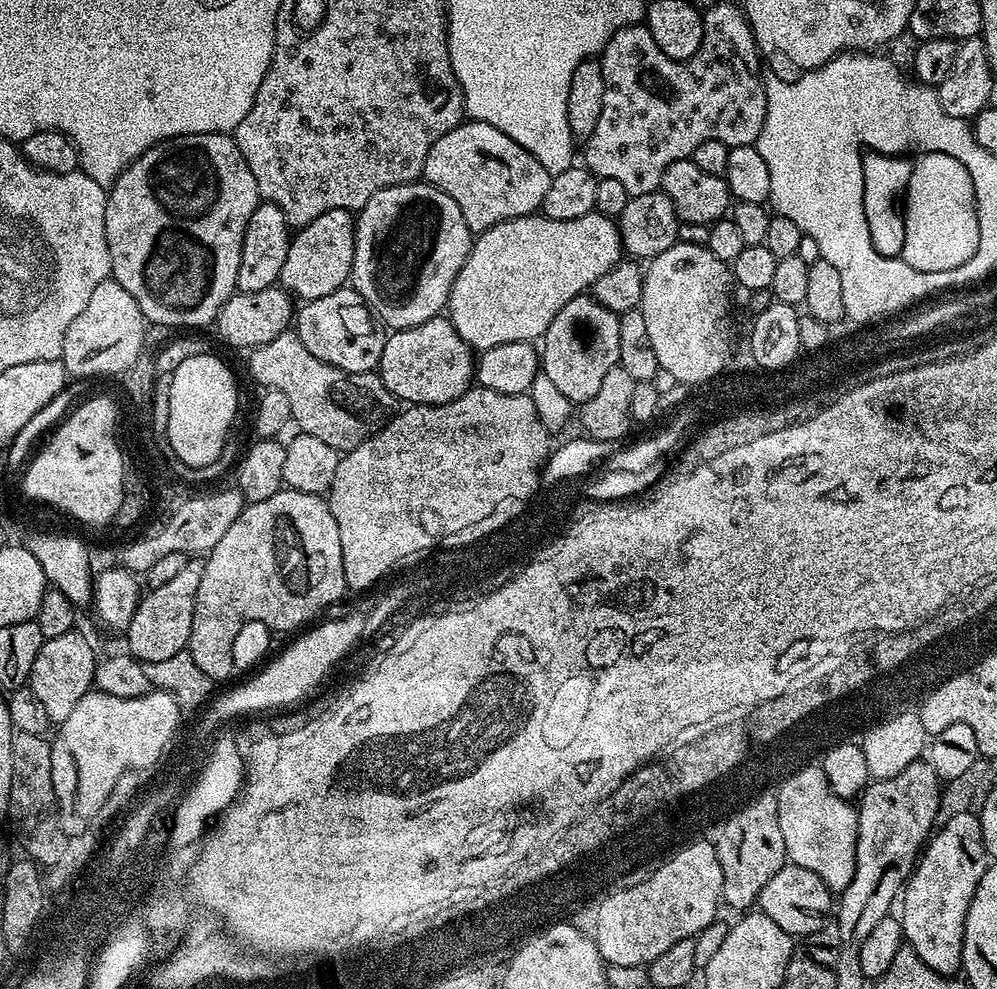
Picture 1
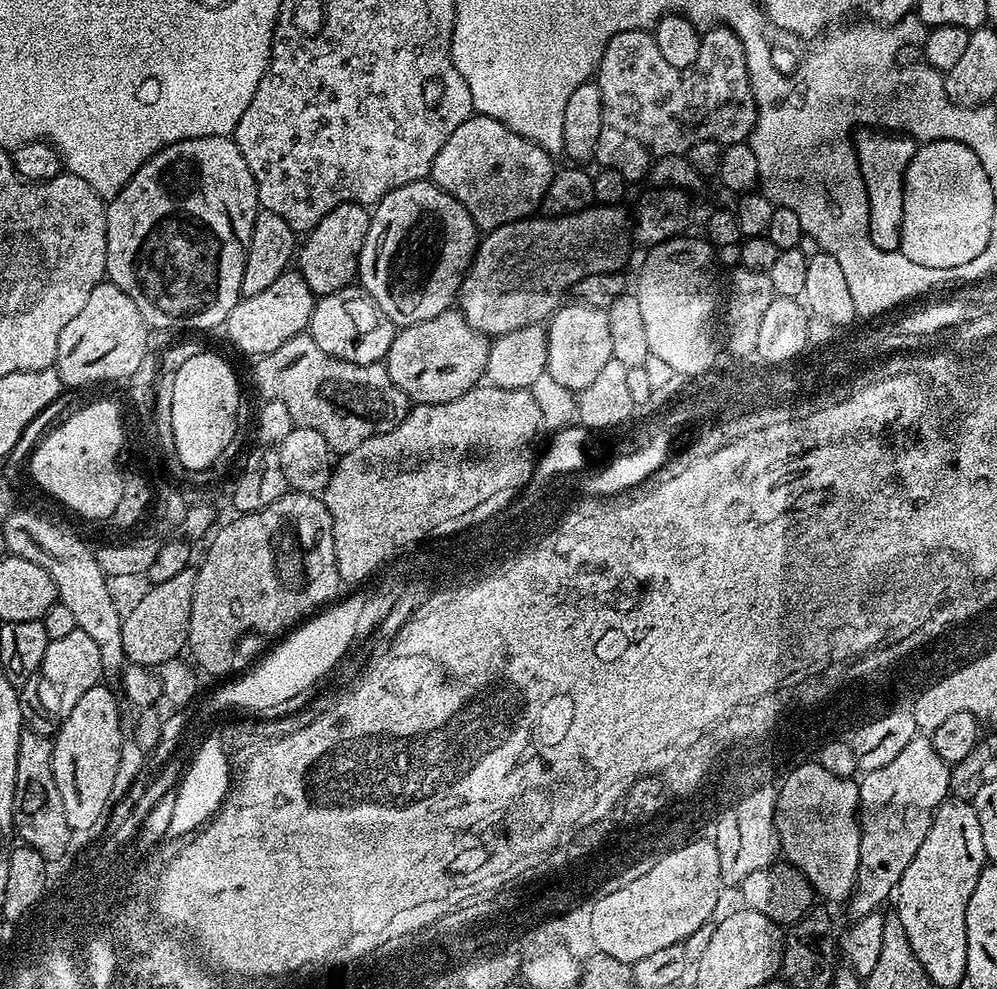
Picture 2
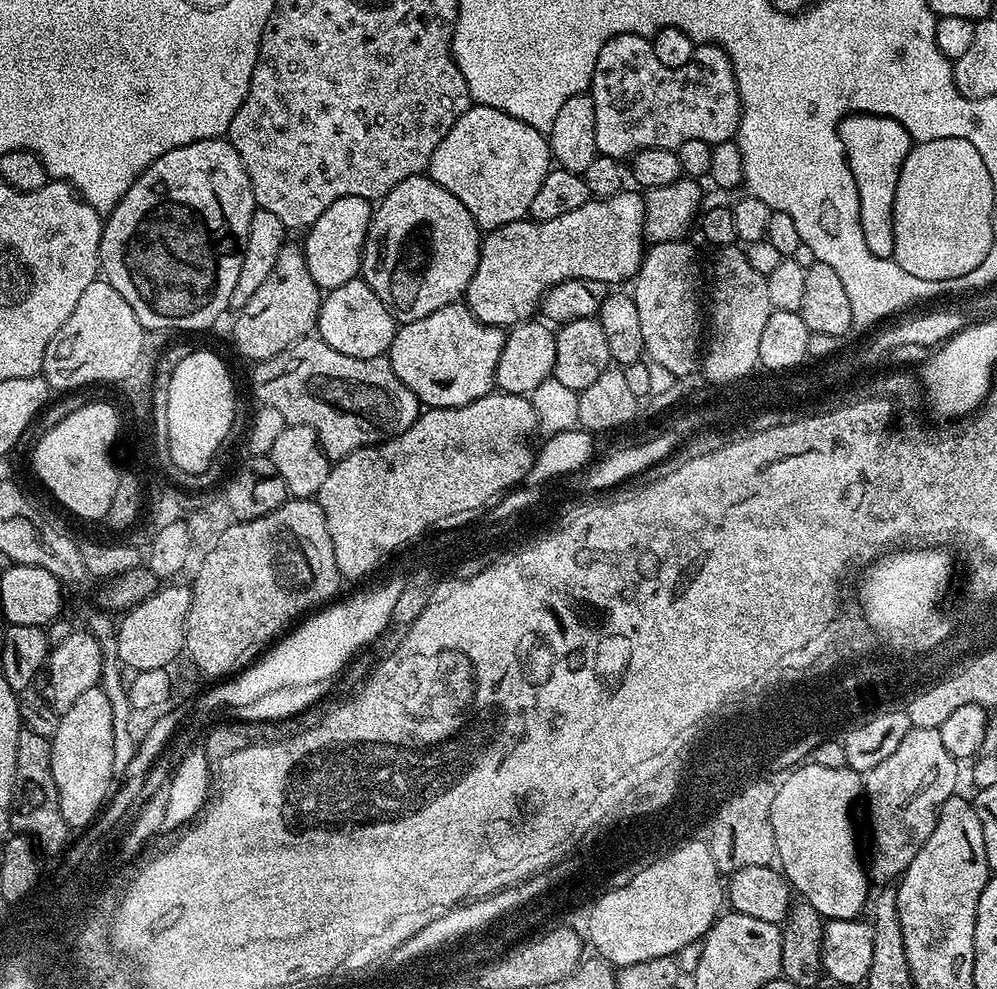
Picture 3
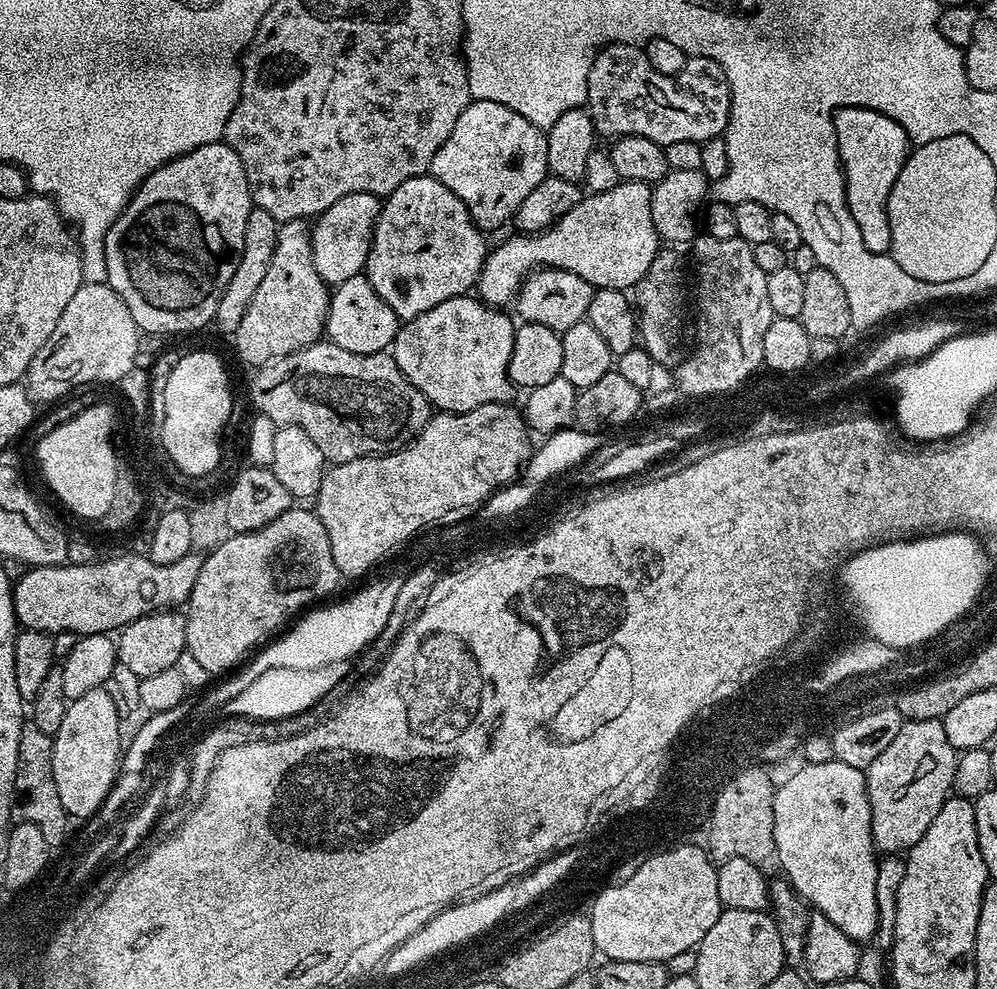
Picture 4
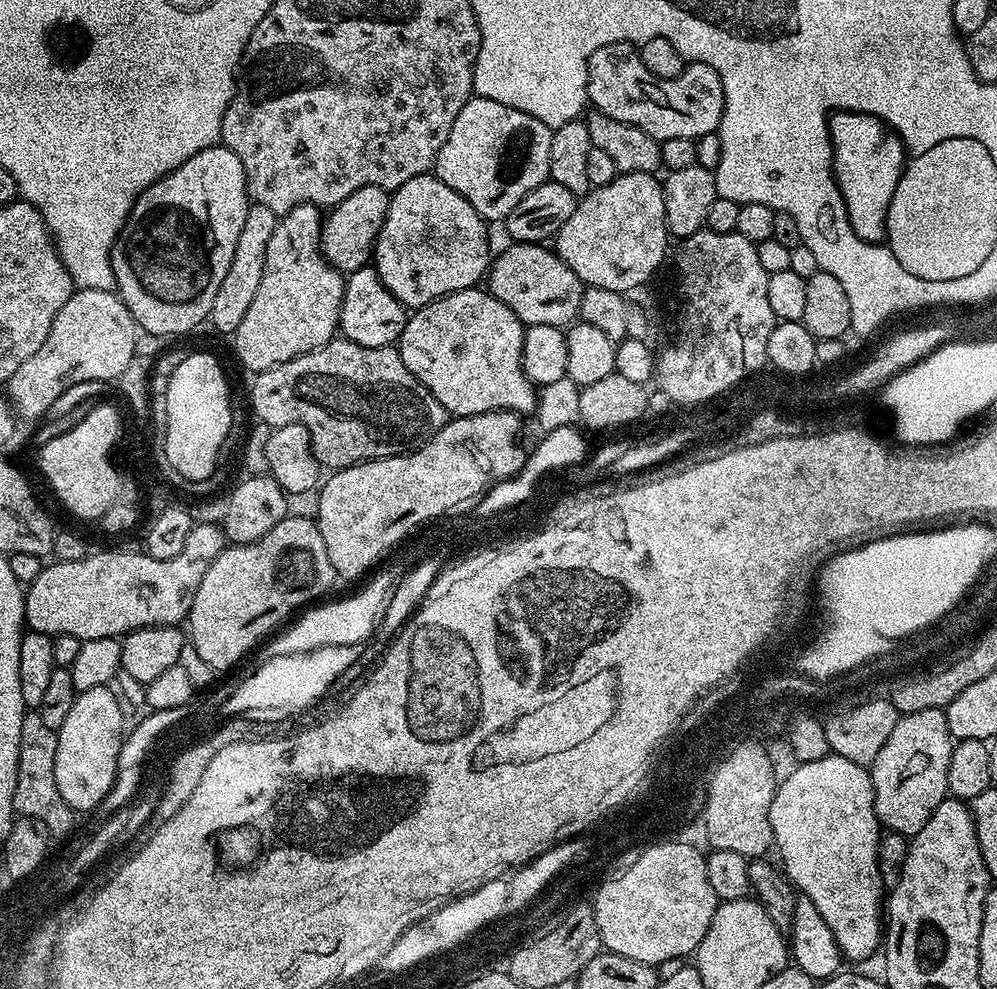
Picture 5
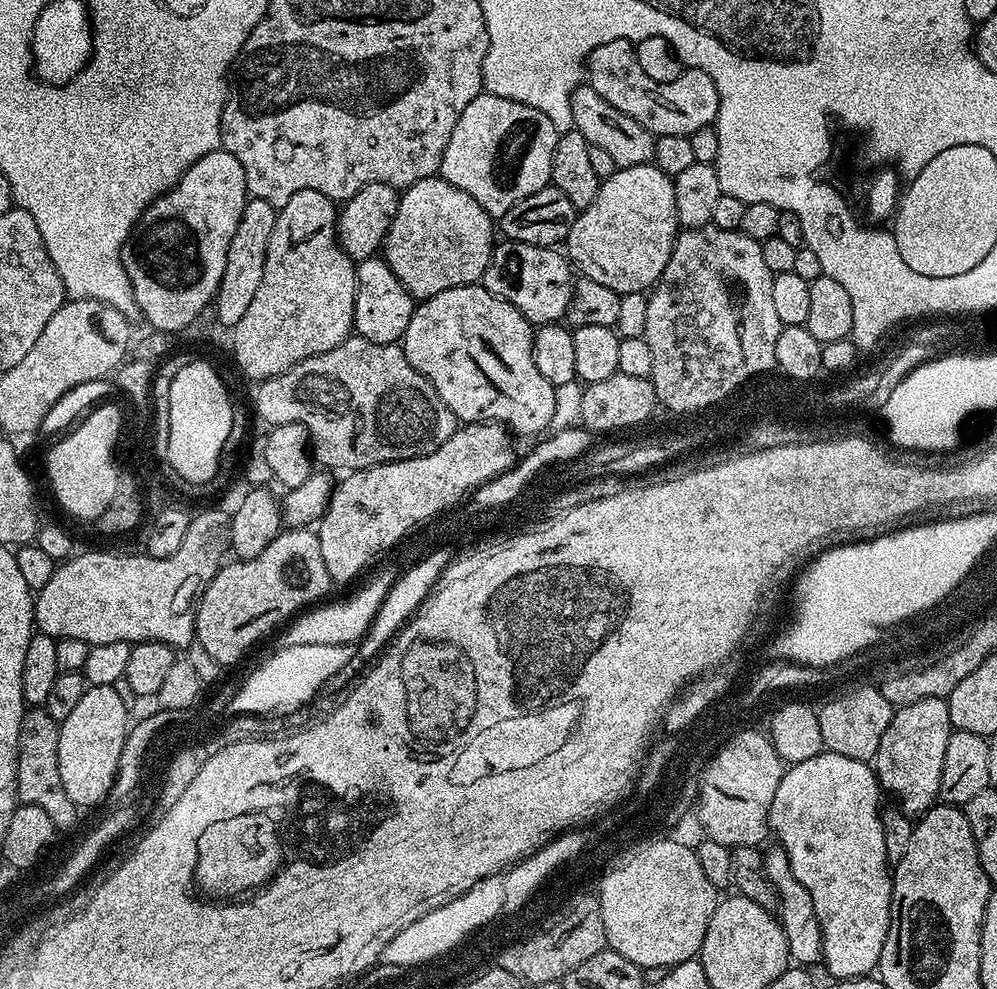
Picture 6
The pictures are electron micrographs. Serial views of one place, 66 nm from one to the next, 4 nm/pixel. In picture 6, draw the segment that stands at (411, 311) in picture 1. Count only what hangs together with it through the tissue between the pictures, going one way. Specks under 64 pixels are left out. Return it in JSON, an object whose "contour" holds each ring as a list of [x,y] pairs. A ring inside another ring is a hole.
{"contour":[[[439,175],[422,178],[400,192],[398,214],[390,222],[382,258],[413,301],[428,300],[442,290],[483,281],[494,247],[492,228],[494,232],[493,217],[466,190],[450,186]]]}

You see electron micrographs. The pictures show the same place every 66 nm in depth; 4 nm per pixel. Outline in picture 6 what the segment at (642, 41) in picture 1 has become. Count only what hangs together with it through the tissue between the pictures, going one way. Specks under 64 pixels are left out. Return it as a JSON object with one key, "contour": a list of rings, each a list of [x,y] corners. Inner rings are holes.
{"contour":[[[633,41],[602,42],[600,48],[596,48],[588,55],[586,80],[594,90],[598,90],[598,94],[602,94],[602,98],[606,98],[606,102],[610,102],[610,106],[634,118],[634,122],[638,122],[655,137],[693,136],[698,130],[715,125],[720,99],[718,88],[714,86],[714,78],[710,78],[710,74],[706,74],[700,68],[685,68],[682,74],[678,74],[678,78],[674,78],[674,82],[654,82],[654,78],[647,76],[642,66],[638,66],[636,45]]]}

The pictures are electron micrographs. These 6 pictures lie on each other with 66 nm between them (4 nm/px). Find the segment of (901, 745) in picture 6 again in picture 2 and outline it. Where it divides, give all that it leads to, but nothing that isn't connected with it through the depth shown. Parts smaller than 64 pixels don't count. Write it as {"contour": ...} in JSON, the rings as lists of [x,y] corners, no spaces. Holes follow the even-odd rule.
{"contour":[[[918,734],[890,762],[878,770],[870,770],[859,777],[860,806],[860,865],[856,871],[856,886],[852,890],[846,909],[852,918],[863,918],[877,911],[879,904],[889,903],[900,885],[906,866],[918,854],[922,838],[930,830],[936,810],[949,799],[948,788],[953,787],[952,768],[934,750],[927,735]]]}

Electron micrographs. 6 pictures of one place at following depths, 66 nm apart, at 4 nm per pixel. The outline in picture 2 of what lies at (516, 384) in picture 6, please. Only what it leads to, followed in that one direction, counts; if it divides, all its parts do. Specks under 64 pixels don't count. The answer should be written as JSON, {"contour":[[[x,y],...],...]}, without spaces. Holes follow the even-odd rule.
{"contour":[[[458,310],[426,318],[426,322],[405,324],[397,331],[386,357],[386,367],[394,386],[398,386],[416,404],[450,402],[484,380],[490,340],[475,332]]]}

